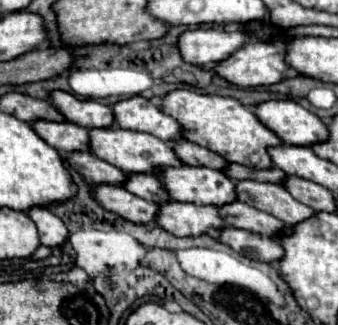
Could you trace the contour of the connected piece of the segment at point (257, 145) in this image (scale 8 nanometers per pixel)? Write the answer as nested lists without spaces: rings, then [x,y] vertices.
[[[180,88],[164,94],[160,110],[164,110],[164,114],[176,118],[176,122],[184,126],[186,140],[204,146],[220,154],[222,158],[228,158],[228,162],[238,162],[256,170],[264,170],[272,166],[272,160],[266,148],[280,144],[280,138],[272,130],[268,130],[264,124],[260,124],[254,112],[242,106],[238,100]]]

